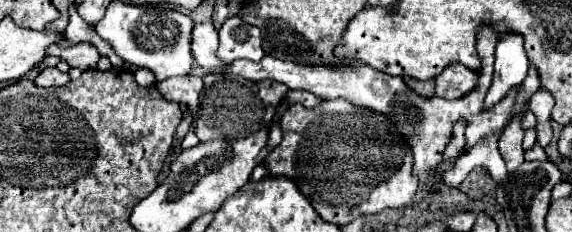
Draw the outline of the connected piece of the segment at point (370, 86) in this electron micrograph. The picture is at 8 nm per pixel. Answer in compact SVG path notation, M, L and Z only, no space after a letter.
M212 21L198 23L192 29L192 53L194 53L194 59L198 61L198 65L206 73L216 73L218 71L218 73L224 73L224 75L240 75L248 81L272 79L272 81L280 81L280 83L288 85L290 89L310 91L310 93L318 95L320 99L342 97L356 107L372 109L376 113L386 115L398 127L400 135L404 135L404 139L408 139L408 145L410 145L410 151L412 151L412 157L414 157L414 175L426 187L426 193L432 193L432 187L434 187L434 181L436 181L436 169L440 167L440 163L446 161L444 159L444 149L448 147L448 141L452 139L452 129L454 129L456 121L466 121L464 153L468 153L484 137L488 137L496 131L502 131L506 127L506 123L510 121L510 113L516 105L518 89L512 89L512 93L508 93L508 97L504 97L504 101L500 101L492 109L484 111L484 97L488 93L488 85L492 83L492 65L494 65L496 43L498 43L496 27L488 25L488 23L480 25L476 49L478 49L478 57L482 61L482 67L478 71L476 89L472 89L462 99L448 101L448 99L442 99L442 97L436 97L436 95L424 97L424 95L416 93L414 89L410 89L402 77L392 77L388 73L382 73L382 71L366 67L366 65L360 65L360 67L350 67L350 65L300 65L300 63L294 63L294 61L276 59L272 55L264 55L260 63L234 61L234 65L222 65L222 61L216 57L216 29L214 29Z

